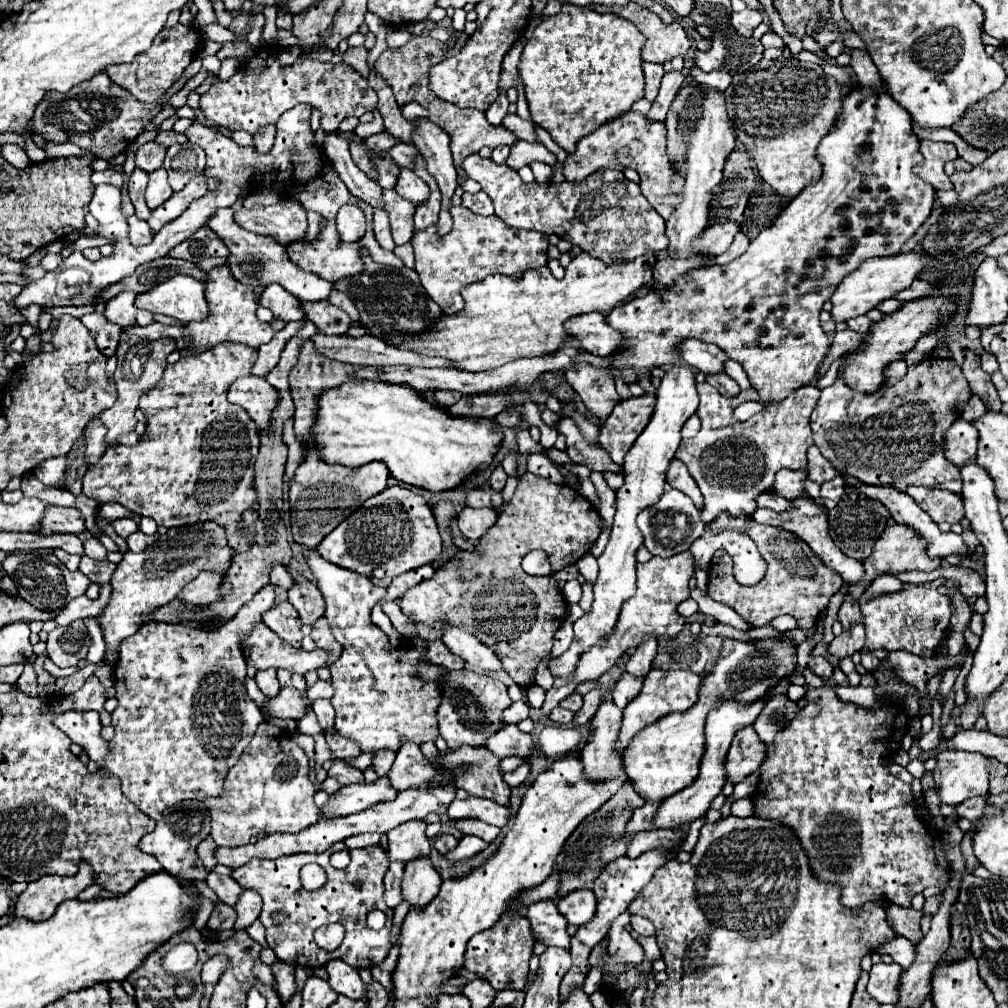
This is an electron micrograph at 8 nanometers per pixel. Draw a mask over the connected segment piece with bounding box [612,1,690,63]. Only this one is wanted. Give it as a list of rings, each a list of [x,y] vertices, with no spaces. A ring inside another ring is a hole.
[[[628,3],[622,7],[612,7],[618,17],[624,17],[632,21],[640,33],[646,37],[646,45],[642,47],[642,59],[652,61],[652,63],[666,63],[676,55],[686,55],[690,49],[690,39],[684,27],[674,21],[666,25],[656,13],[636,5]]]

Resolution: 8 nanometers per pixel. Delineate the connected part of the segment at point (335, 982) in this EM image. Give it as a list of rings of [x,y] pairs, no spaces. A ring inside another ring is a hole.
[[[330,959],[324,967],[328,971],[328,985],[336,993],[352,999],[360,999],[364,995],[364,983],[356,967],[344,963],[342,959]]]

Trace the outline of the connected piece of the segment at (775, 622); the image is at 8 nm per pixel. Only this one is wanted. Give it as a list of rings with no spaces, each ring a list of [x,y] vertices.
[[[790,615],[776,617],[776,619],[773,619],[769,625],[779,631],[793,630],[798,627],[796,619]]]

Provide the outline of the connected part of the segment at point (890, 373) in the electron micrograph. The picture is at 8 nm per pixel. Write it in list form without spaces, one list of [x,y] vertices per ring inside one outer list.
[[[898,359],[898,361],[892,361],[884,367],[884,375],[886,377],[904,377],[906,375],[906,361],[904,359]]]

